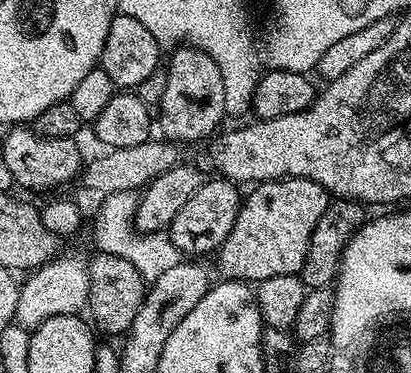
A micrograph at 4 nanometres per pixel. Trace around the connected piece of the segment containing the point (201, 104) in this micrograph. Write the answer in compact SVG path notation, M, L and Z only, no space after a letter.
M181 45L170 55L173 56L169 63L167 59L167 90L159 104L159 131L161 127L165 134L162 136L174 145L208 140L218 130L216 127L221 119L226 118L223 73L219 73L219 65L215 65L215 61L211 61L211 57L207 57L207 53L198 47Z

